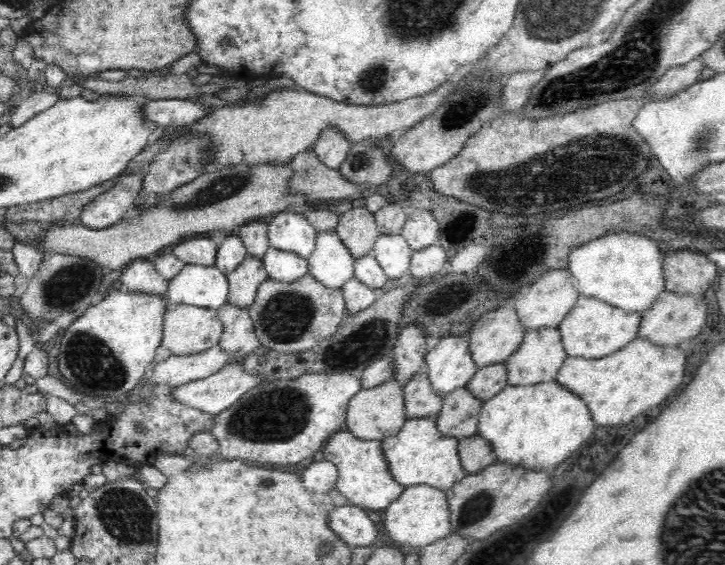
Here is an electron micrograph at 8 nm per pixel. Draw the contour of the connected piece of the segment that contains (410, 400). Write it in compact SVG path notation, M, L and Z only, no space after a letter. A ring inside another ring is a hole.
M425 364L403 386L403 395L408 419L436 416L444 404L443 396L433 391Z

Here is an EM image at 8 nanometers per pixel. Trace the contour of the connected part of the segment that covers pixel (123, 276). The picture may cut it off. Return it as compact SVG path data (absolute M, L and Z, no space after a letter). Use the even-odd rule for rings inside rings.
M146 259L133 261L118 276L122 288L127 291L156 293L167 297L169 280L156 270L153 262Z

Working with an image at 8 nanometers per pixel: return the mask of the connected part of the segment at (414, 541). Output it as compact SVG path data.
M428 484L405 487L402 494L385 508L382 534L391 538L391 541L400 541L402 545L428 546L452 534L449 512L449 501L444 489Z

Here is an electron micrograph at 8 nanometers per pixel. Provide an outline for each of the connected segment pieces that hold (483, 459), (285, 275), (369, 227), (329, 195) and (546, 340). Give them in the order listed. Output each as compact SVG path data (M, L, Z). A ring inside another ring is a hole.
M476 432L472 436L459 438L459 440L459 456L466 475L478 472L497 462L497 455L493 451L492 444L480 433Z
M270 248L263 259L268 279L294 282L309 274L308 260L289 251Z
M360 203L340 216L335 232L355 260L372 253L376 239L381 235L373 214Z
M312 148L293 156L291 163L294 169L291 188L303 194L303 199L306 200L348 199L368 187L346 180L339 169L322 164Z
M557 327L527 332L520 347L505 360L508 384L528 385L554 381L567 359Z

